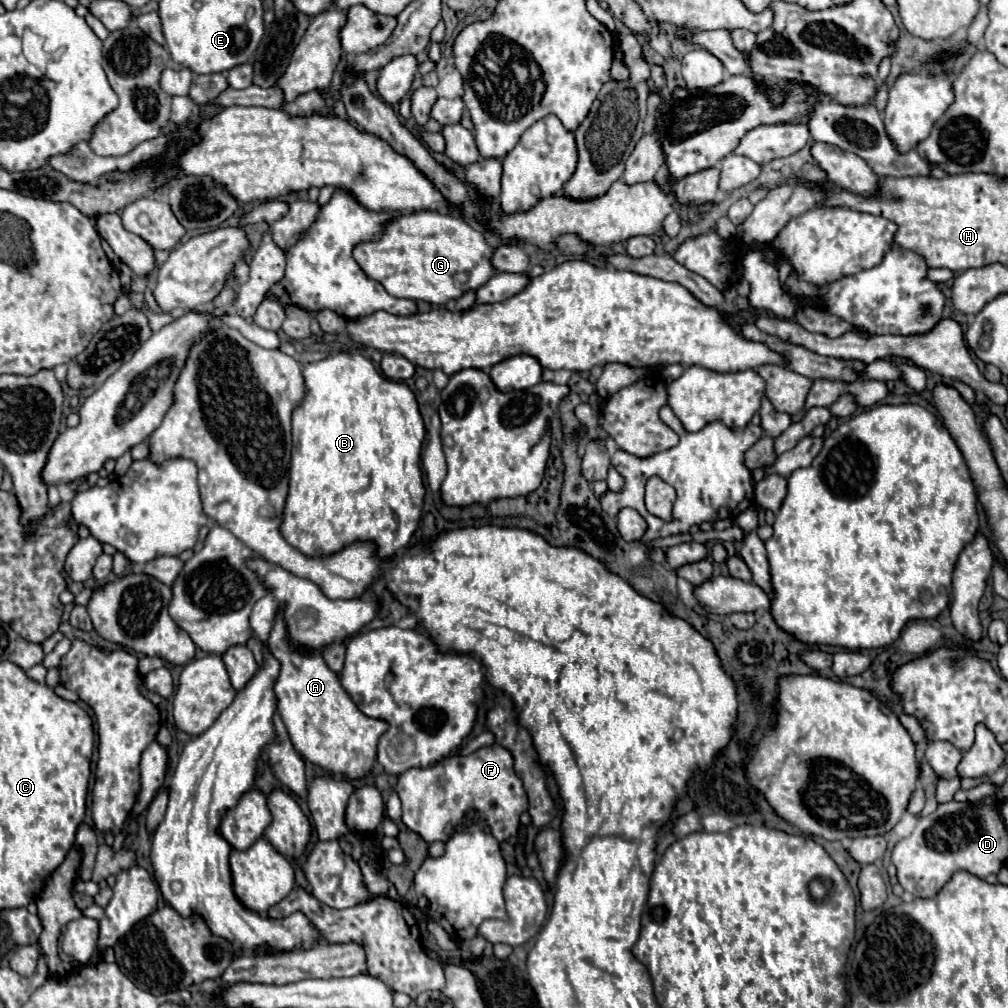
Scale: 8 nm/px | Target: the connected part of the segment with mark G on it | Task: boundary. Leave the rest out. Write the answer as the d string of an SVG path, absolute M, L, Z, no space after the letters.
M418 211L404 213L386 223L384 235L372 243L360 243L354 249L354 259L364 269L364 273L384 285L384 289L394 297L406 297L416 301L426 301L430 305L446 305L450 299L460 299L466 291L478 289L496 273L492 267L494 247L488 245L484 231L466 223L462 217L444 211Z

